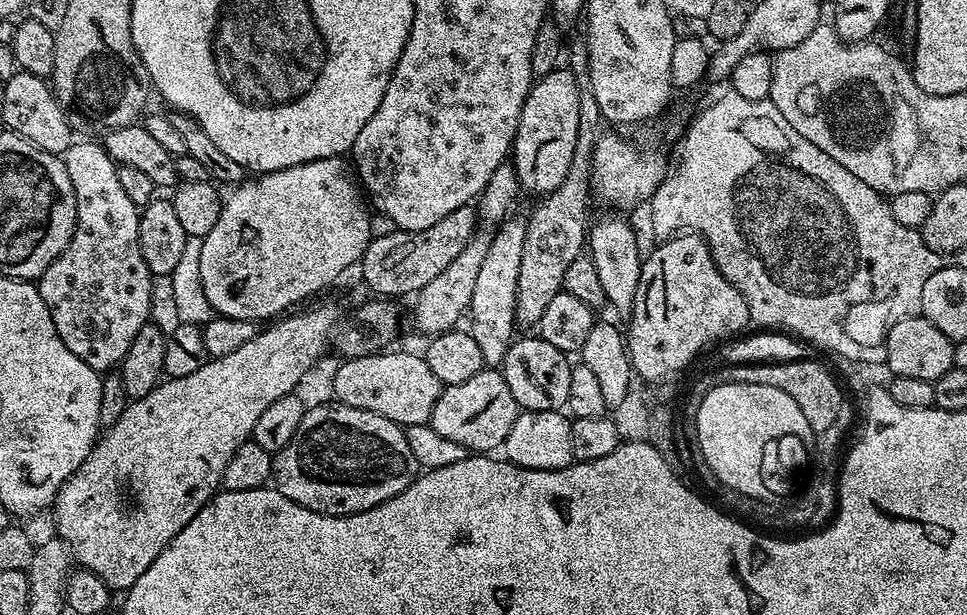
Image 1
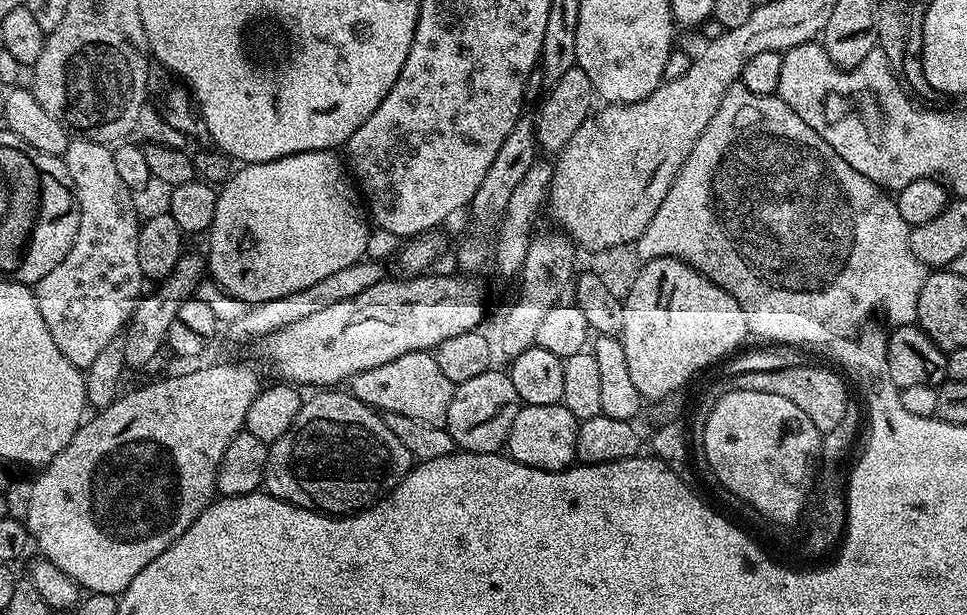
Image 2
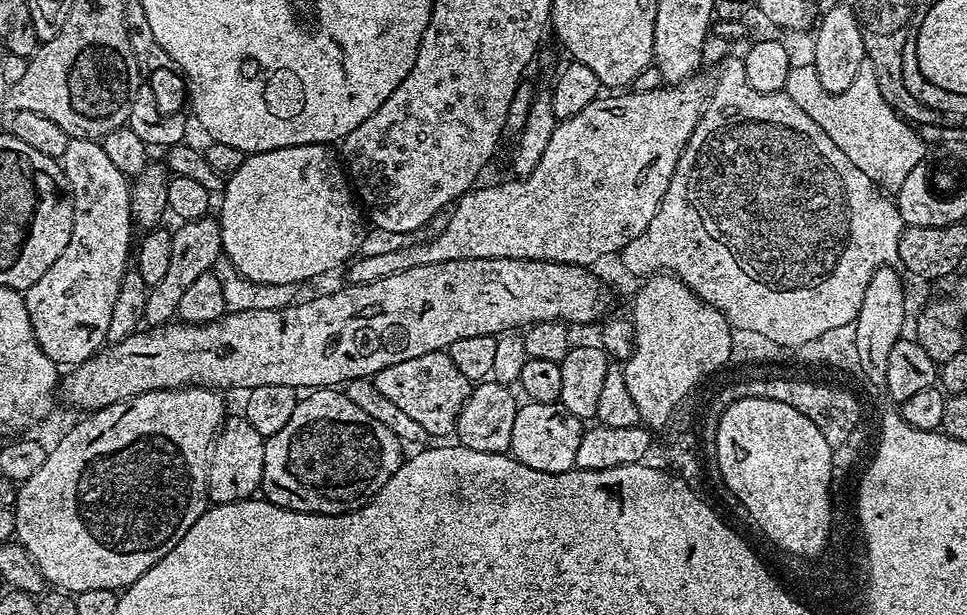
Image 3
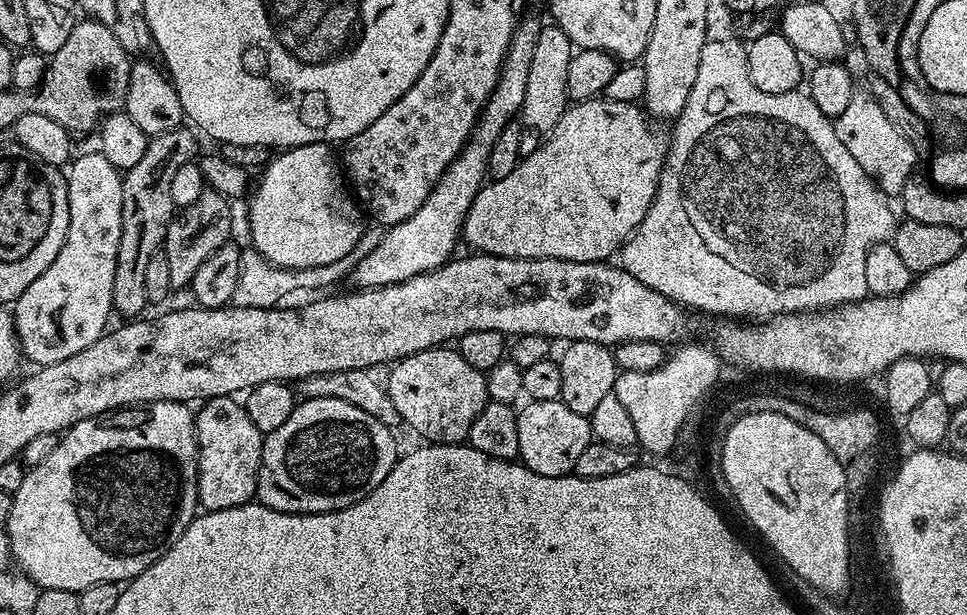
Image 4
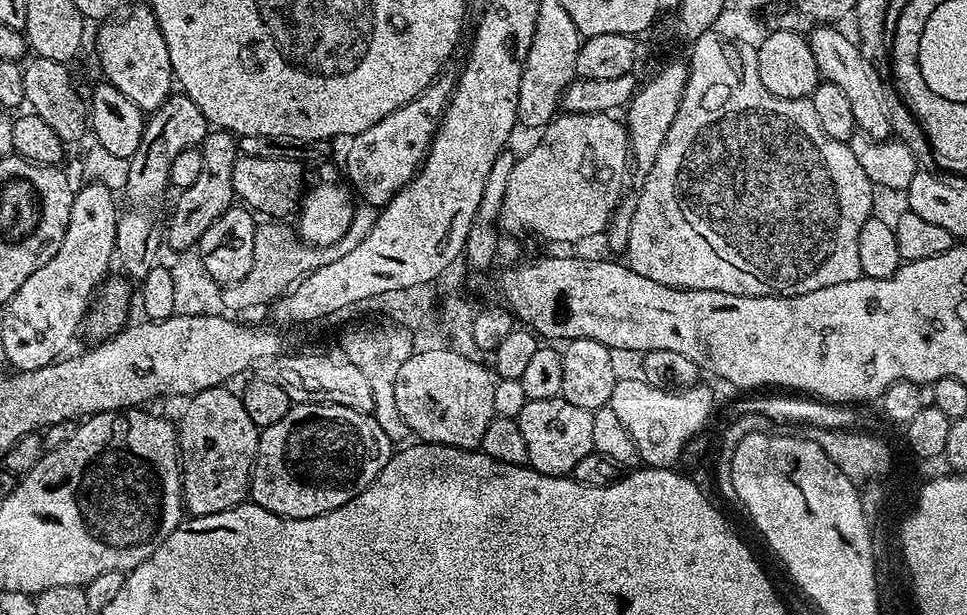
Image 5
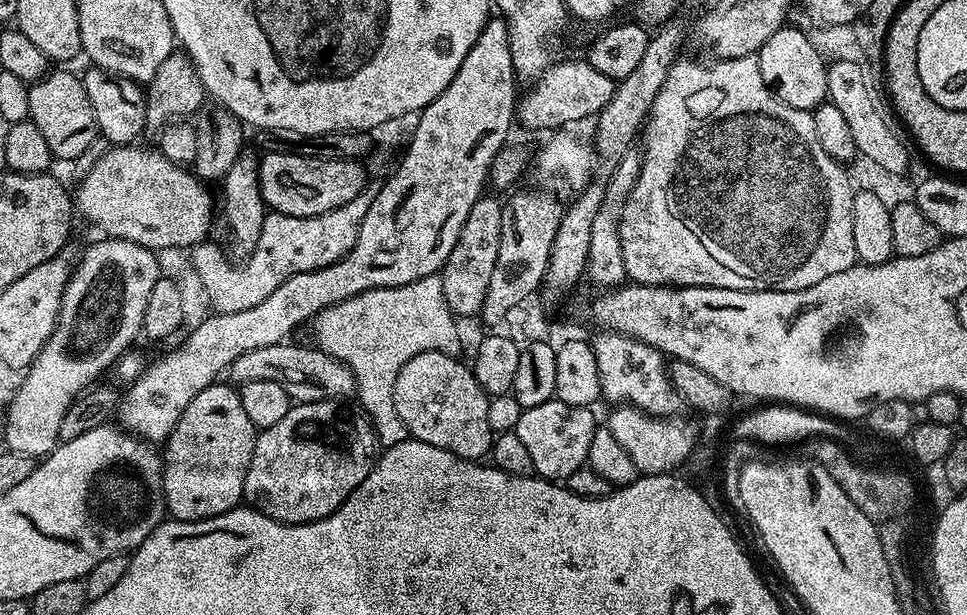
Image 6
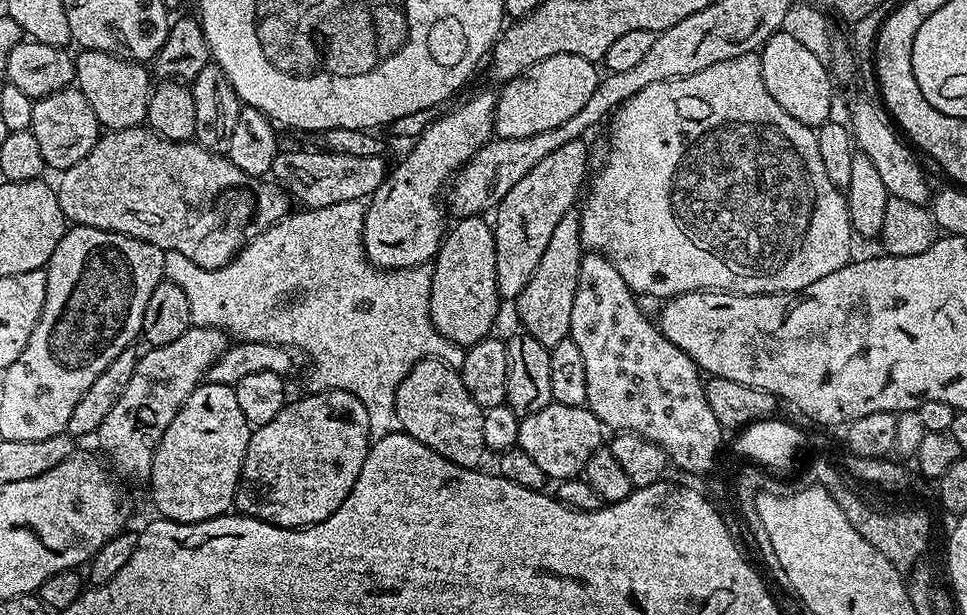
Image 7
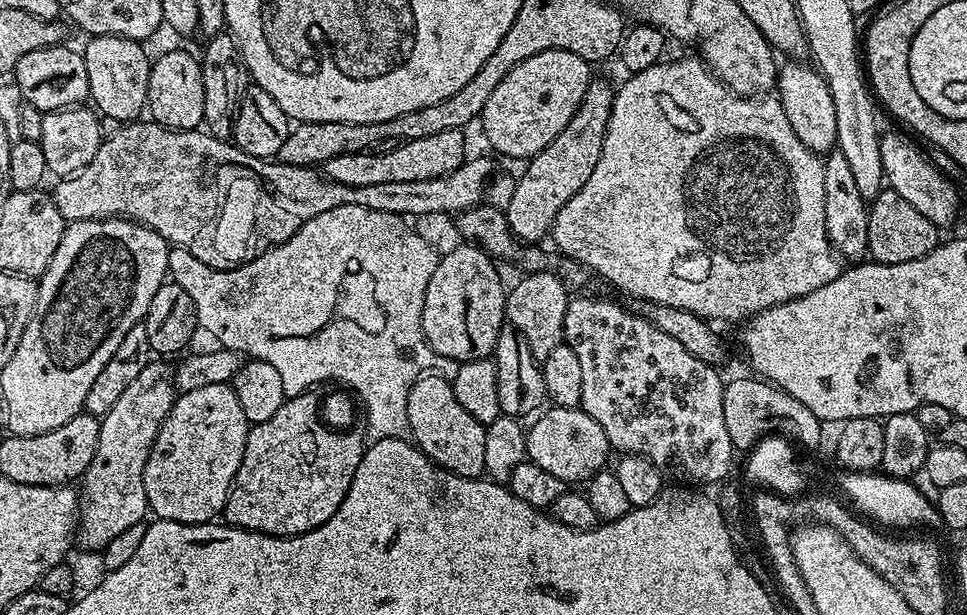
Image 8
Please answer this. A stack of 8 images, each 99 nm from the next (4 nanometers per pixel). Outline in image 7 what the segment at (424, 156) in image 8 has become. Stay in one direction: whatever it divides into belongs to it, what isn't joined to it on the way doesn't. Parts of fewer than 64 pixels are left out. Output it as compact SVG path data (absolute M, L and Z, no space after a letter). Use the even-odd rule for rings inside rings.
M323 150L304 152L277 151L272 163L271 179L281 185L297 205L309 208L325 208L338 202L367 201L378 190L386 175L384 156L358 158L355 154L334 154Z

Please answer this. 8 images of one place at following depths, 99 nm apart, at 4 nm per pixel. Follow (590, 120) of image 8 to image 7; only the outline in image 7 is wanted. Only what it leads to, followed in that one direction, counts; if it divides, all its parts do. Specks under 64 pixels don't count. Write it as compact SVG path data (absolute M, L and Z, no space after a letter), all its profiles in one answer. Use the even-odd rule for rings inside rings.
M583 139L566 142L566 146L554 150L554 154L546 154L546 158L542 158L542 162L538 162L538 166L534 166L534 170L530 170L494 209L496 273L501 301L512 302L522 294L538 262L542 262L542 254L546 254L554 226L562 222L566 213L573 211L572 203L581 199L582 189L589 179L588 148L584 143Z

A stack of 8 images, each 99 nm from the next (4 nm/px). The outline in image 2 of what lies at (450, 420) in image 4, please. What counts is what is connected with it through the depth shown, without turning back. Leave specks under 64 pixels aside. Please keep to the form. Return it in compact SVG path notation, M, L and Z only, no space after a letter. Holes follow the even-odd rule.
M431 351L407 352L402 354L402 358L394 358L394 362L374 366L374 370L362 370L362 374L352 377L350 381L352 395L366 407L381 414L406 414L406 418L418 418L418 422L431 424L440 424L446 418L453 387L450 378L442 374Z

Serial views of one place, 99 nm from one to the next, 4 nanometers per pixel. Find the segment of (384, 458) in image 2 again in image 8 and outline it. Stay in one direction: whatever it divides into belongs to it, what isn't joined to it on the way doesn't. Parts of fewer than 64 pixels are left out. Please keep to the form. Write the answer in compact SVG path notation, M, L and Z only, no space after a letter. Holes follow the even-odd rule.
M309 390L300 392L296 396L289 396L285 399L284 404L274 414L274 418L266 418L266 422L254 424L249 427L246 446L242 454L242 462L238 466L238 474L232 483L232 489L228 492L228 497L224 503L223 519L235 528L245 528L247 532L261 532L267 536L301 536L326 522L342 506L346 494L350 490L350 482L358 470L358 462L364 456L366 447L366 424L363 419L360 420L354 413L348 412L348 400L344 396L323 396L320 390Z

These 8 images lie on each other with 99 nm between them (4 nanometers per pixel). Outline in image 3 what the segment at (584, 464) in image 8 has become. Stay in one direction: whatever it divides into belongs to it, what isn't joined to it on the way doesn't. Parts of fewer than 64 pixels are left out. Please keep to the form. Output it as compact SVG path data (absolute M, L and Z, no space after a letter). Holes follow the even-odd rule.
M524 402L514 414L514 431L510 434L510 455L530 470L542 470L546 474L562 474L576 467L574 457L578 442L582 442L585 421L579 420L560 403L534 404Z

